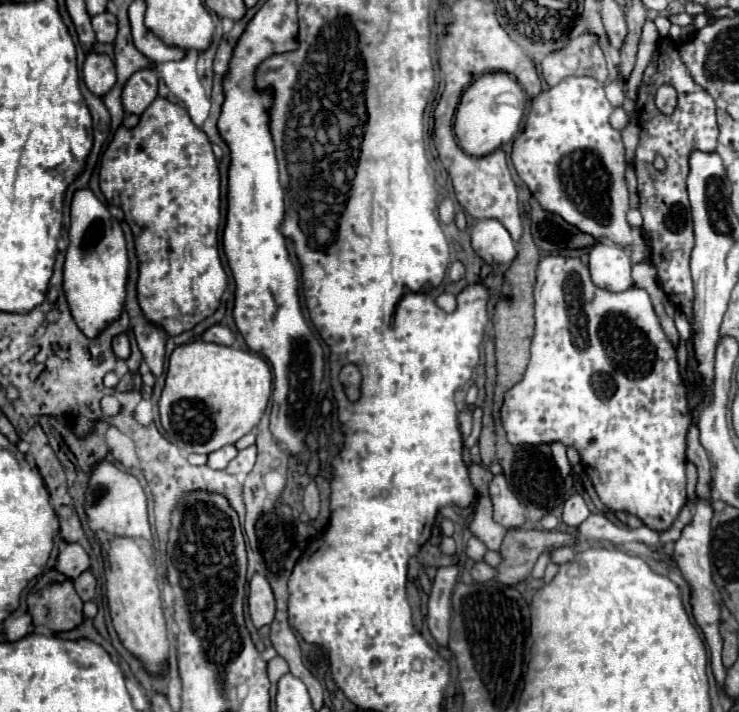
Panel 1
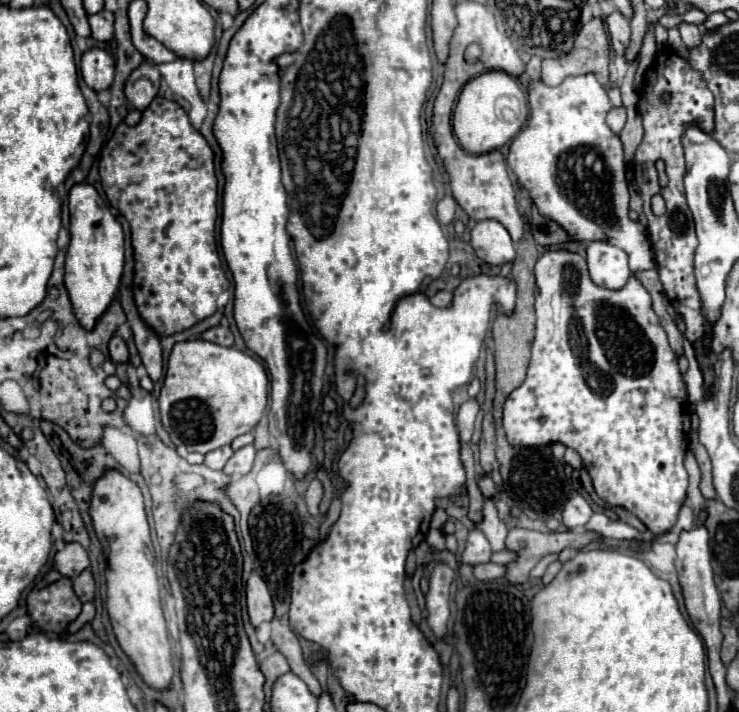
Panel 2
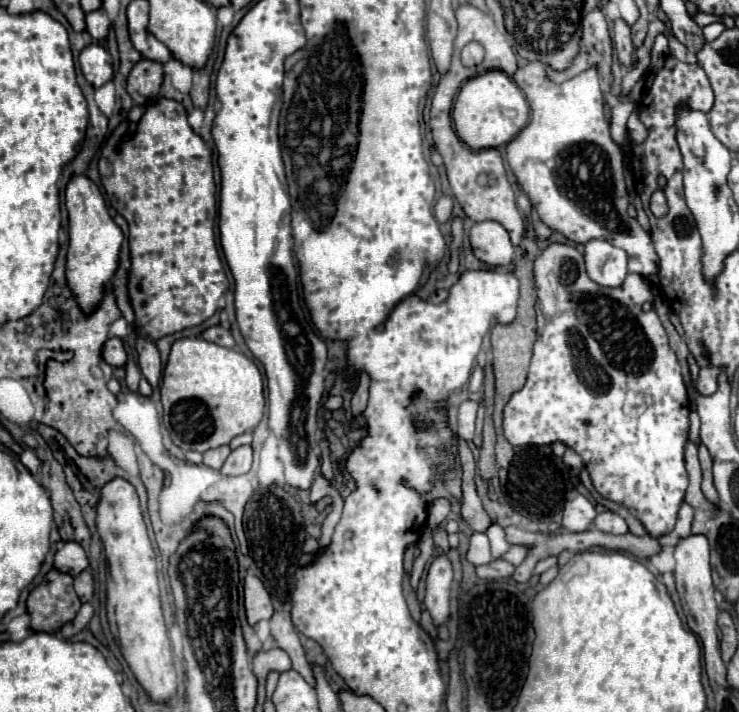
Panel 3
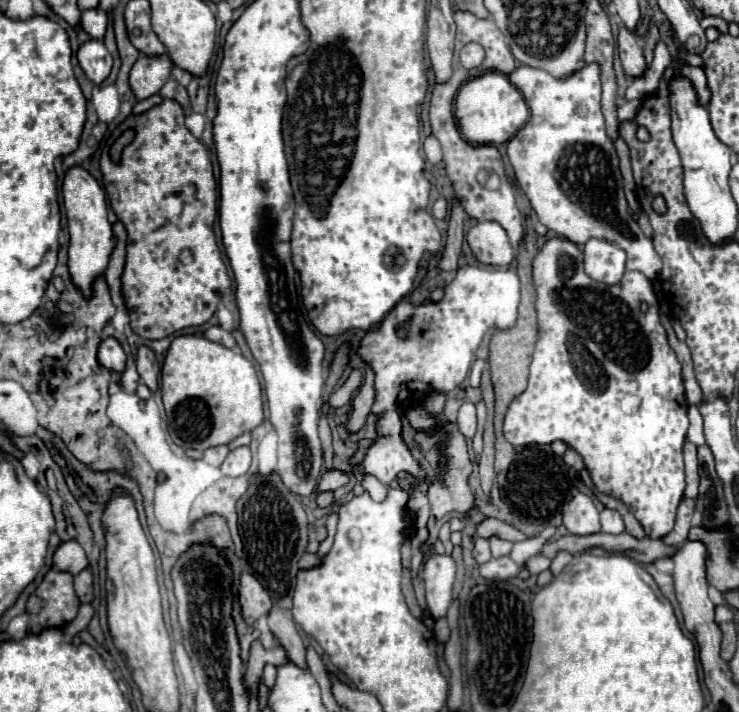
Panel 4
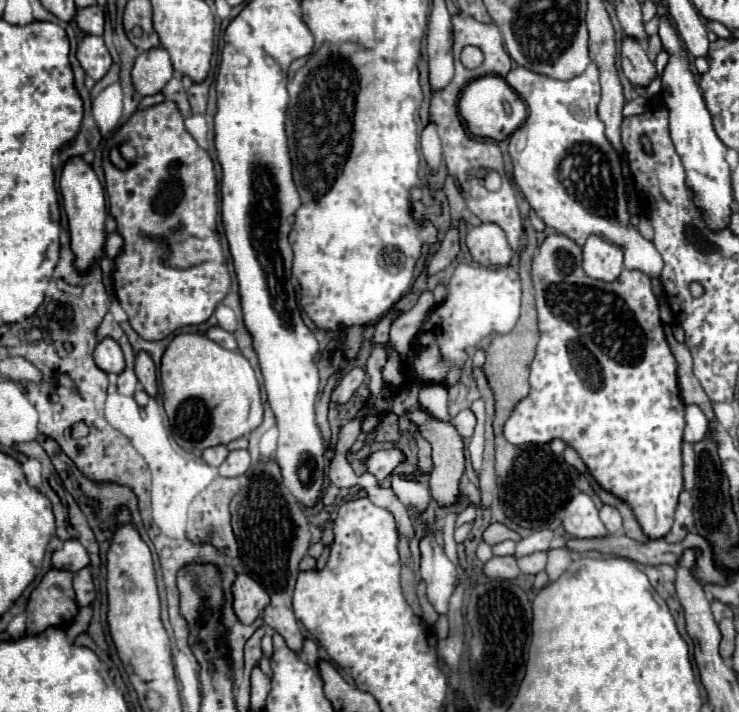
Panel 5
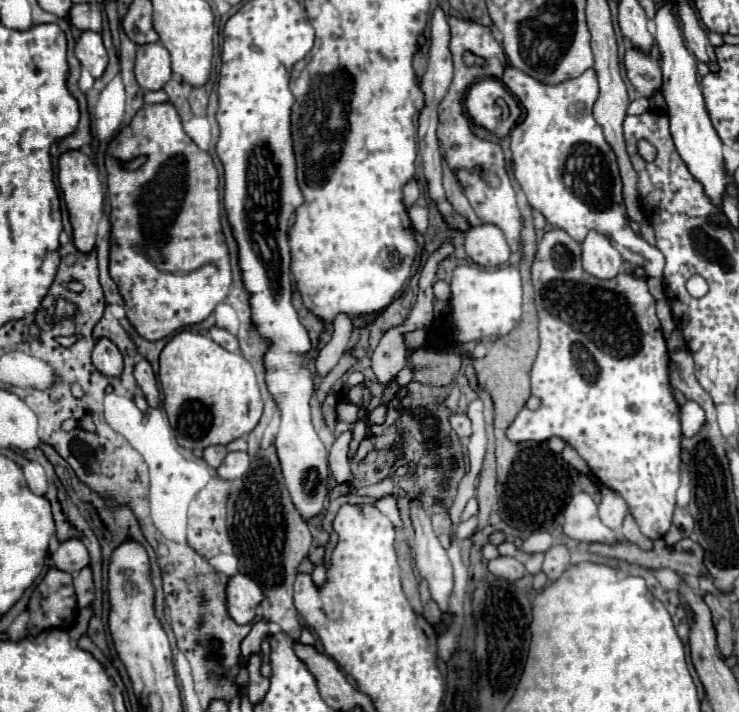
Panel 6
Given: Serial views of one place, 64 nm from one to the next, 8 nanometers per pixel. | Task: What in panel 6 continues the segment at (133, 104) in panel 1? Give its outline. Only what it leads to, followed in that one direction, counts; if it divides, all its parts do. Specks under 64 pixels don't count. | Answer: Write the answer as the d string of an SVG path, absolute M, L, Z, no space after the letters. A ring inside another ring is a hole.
M160 42L138 46L134 74L142 90L148 90L148 92L162 90L172 76L168 50Z

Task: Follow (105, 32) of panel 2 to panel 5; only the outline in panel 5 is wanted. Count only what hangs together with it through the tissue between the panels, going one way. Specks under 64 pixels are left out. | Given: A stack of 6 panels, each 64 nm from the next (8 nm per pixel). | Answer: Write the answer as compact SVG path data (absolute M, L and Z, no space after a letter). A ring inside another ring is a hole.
M92 6L92 8L80 8L76 12L76 24L80 30L84 30L86 34L94 34L94 36L102 36L104 32L104 10L100 6Z

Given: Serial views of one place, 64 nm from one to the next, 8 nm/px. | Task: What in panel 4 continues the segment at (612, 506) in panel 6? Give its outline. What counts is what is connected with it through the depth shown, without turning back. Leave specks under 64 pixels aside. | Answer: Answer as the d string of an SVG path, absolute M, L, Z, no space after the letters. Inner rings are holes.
M604 508L600 512L600 524L602 524L602 530L608 534L622 534L624 532L624 520L616 510Z

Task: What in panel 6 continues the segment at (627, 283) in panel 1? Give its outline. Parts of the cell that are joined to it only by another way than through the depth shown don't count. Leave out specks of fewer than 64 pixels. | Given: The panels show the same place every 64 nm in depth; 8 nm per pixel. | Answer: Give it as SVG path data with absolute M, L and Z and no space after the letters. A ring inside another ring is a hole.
M590 232L582 244L584 270L596 278L612 280L622 268L620 252L610 244L610 240L598 232Z

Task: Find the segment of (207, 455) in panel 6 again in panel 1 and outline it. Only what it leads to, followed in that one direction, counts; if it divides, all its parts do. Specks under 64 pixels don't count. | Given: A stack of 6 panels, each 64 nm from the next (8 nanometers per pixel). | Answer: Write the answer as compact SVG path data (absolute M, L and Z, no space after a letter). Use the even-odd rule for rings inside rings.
M224 446L212 454L208 454L208 466L214 470L224 470L232 458L236 458L236 446Z

